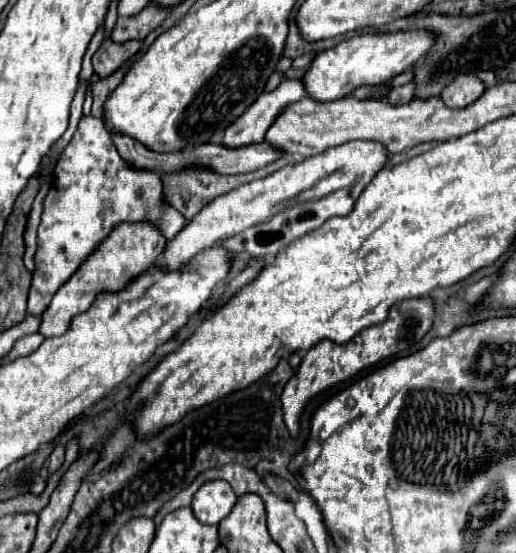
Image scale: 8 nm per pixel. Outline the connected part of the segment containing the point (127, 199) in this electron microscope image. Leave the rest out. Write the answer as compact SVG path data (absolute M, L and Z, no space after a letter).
M86 116L80 120L78 130L70 144L62 150L60 160L54 168L54 182L44 198L42 204L42 222L38 226L38 250L34 256L36 270L28 294L28 316L40 316L56 290L80 268L80 264L98 248L98 244L122 222L150 222L154 224L166 240L172 240L186 224L184 216L176 212L170 204L166 204L162 194L162 182L160 176L152 176L152 172L134 172L134 168L128 168L128 162L120 158L108 130L104 128L104 122L94 116Z

